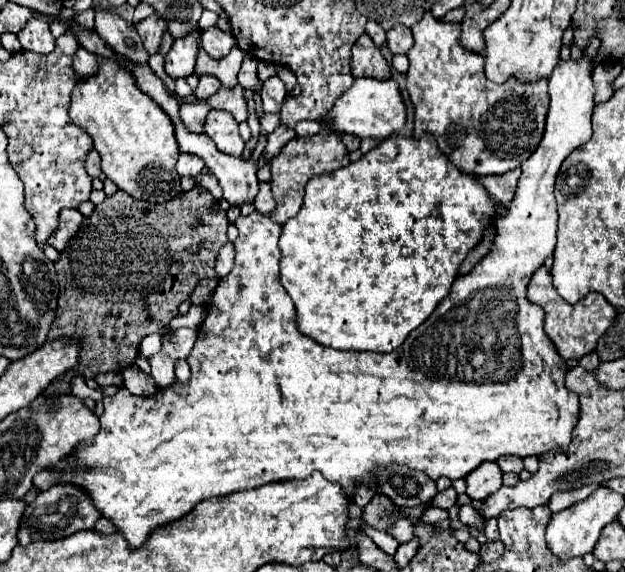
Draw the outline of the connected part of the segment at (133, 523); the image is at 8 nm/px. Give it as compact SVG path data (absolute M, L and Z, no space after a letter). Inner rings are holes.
M600 35L592 37L588 47L582 51L580 61L568 59L568 61L560 61L556 65L552 77L548 79L552 101L550 101L550 109L548 109L548 117L546 117L544 137L542 137L540 145L536 147L536 151L530 155L530 159L524 161L524 165L522 165L522 177L518 181L516 197L514 197L512 205L508 207L506 215L502 219L498 219L498 223L496 223L498 235L496 235L496 241L494 241L488 257L484 257L474 267L472 273L458 277L452 283L448 297L444 297L444 301L440 301L440 305L434 309L432 317L428 317L428 321L424 321L424 325L420 325L420 329L416 329L416 333L408 335L408 341L404 341L404 345L400 345L400 349L396 349L388 355L386 353L356 353L356 351L324 349L322 345L316 345L316 341L308 341L308 337L304 337L296 329L296 321L292 321L292 317L296 317L296 309L294 309L292 299L288 297L286 289L280 285L282 253L278 247L278 237L282 233L282 225L274 223L268 215L262 215L258 211L254 211L248 217L240 215L234 223L238 227L238 239L234 241L234 247L236 247L234 269L224 279L218 281L218 287L212 293L212 299L208 301L208 307L206 307L206 319L202 321L202 325L198 329L196 345L186 359L190 365L190 373L192 373L190 381L188 383L174 381L170 387L158 389L150 397L136 397L130 391L126 391L126 387L120 387L120 391L112 397L104 397L102 399L104 413L100 415L98 435L94 435L88 441L78 443L72 453L62 457L52 467L52 469L60 471L60 475L56 477L56 483L58 485L74 485L74 487L80 487L82 491L86 491L86 495L92 499L92 503L100 511L100 515L110 519L114 523L116 531L120 531L124 535L128 547L140 549L148 541L148 535L152 535L152 531L156 531L158 527L166 527L172 521L182 519L204 499L230 495L240 489L242 491L256 489L266 483L274 483L274 481L282 481L282 479L304 479L310 475L310 471L320 471L328 481L340 483L346 489L346 493L352 497L354 489L356 489L356 481L362 481L364 485L376 489L376 485L372 485L372 477L368 477L368 473L372 473L372 469L376 469L376 465L400 463L400 465L408 465L410 469L424 471L432 481L436 481L440 477L448 477L450 481L456 481L456 479L464 479L480 463L496 461L500 455L528 457L528 455L544 455L550 451L564 453L568 449L568 443L572 441L572 429L580 417L580 403L578 403L578 395L574 391L568 391L568 387L566 387L566 381L564 381L566 371L568 371L566 361L556 353L556 347L552 345L550 337L542 329L544 311L526 299L526 287L528 287L534 271L544 263L544 259L548 255L552 255L554 245L556 245L558 213L556 213L556 199L554 199L554 183L556 183L560 165L568 157L568 153L572 153L576 147L584 145L592 137L592 125L590 125L590 117L592 117L592 109L594 109L594 85L592 85L594 65L592 65L592 61L598 55L598 47L600 47Z

